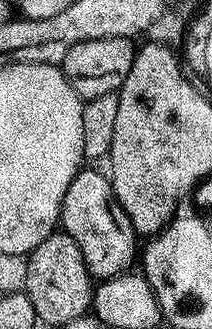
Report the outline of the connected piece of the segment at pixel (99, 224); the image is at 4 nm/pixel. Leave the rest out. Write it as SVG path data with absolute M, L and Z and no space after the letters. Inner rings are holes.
M84 167L70 183L66 195L60 204L59 224L63 232L78 243L82 259L88 268L88 274L94 279L117 277L119 273L129 272L133 268L132 260L137 260L138 234L126 211L116 202L111 180L104 177L96 167ZM92 168L92 169L88 169Z

